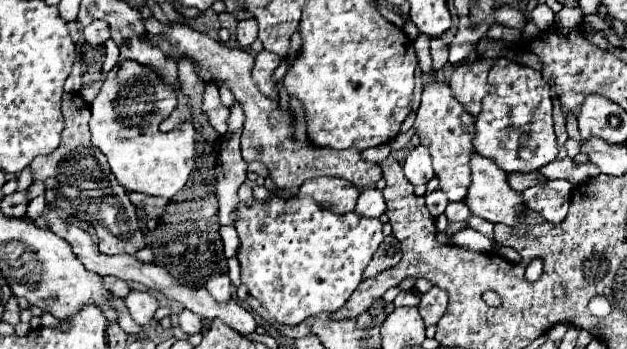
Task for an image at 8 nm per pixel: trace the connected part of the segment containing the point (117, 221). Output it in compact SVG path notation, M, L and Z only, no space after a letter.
M64 93L62 97L62 115L64 115L64 131L58 149L54 149L46 157L38 157L30 169L34 183L42 181L46 189L56 193L54 207L66 215L74 215L80 221L90 221L98 235L98 247L106 255L122 255L136 253L142 249L144 237L138 227L136 209L128 199L128 193L114 179L106 157L90 143L90 109L88 103L80 95Z

